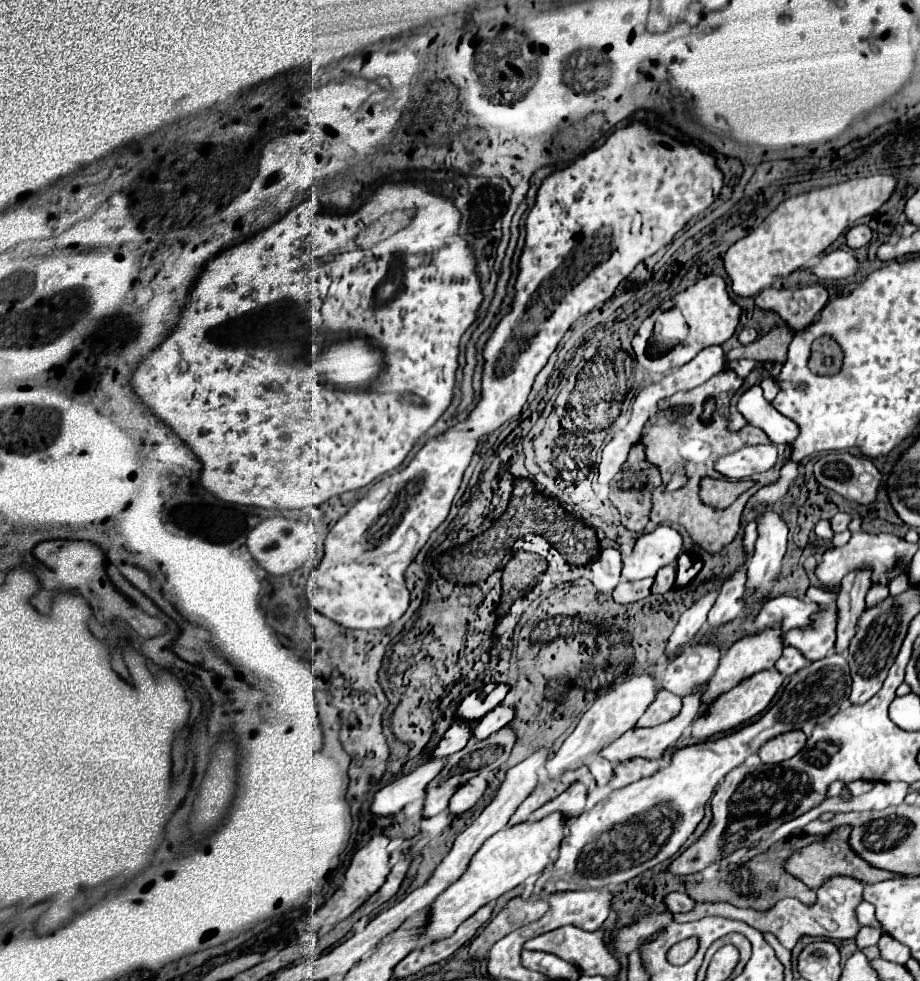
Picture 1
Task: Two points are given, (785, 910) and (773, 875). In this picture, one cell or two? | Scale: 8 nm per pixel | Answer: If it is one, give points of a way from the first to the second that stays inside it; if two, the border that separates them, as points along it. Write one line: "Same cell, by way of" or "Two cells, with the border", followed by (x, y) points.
Two cells, with the border (757, 911), (770, 910), (770, 907), (778, 904), (781, 900), (785, 900), (785, 898), (799, 899), (806, 905), (812, 903)

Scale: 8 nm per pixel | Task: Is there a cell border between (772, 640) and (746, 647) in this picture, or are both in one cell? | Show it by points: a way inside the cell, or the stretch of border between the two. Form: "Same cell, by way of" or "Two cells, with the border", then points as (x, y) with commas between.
Same cell, by way of (759, 642)

